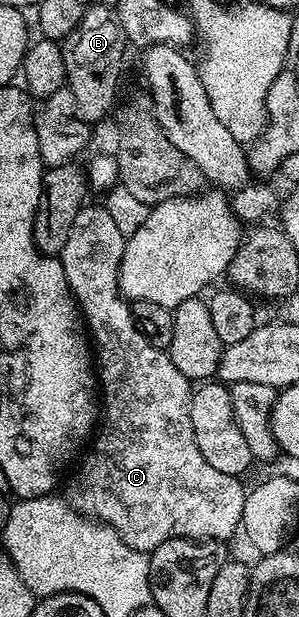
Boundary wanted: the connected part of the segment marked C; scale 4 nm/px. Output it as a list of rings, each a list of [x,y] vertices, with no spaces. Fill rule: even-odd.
[[[86,205],[74,217],[70,241],[66,241],[66,249],[58,257],[94,344],[98,387],[102,392],[102,422],[95,436],[96,444],[92,452],[90,447],[83,456],[84,464],[75,468],[76,476],[68,483],[66,502],[80,514],[112,527],[126,545],[145,553],[171,539],[228,541],[235,531],[237,534],[241,530],[246,487],[237,476],[218,473],[202,457],[198,441],[194,441],[194,425],[190,425],[193,384],[178,373],[171,355],[154,349],[136,327],[129,300],[120,294],[120,262],[125,242],[126,236],[114,225],[107,206]]]

